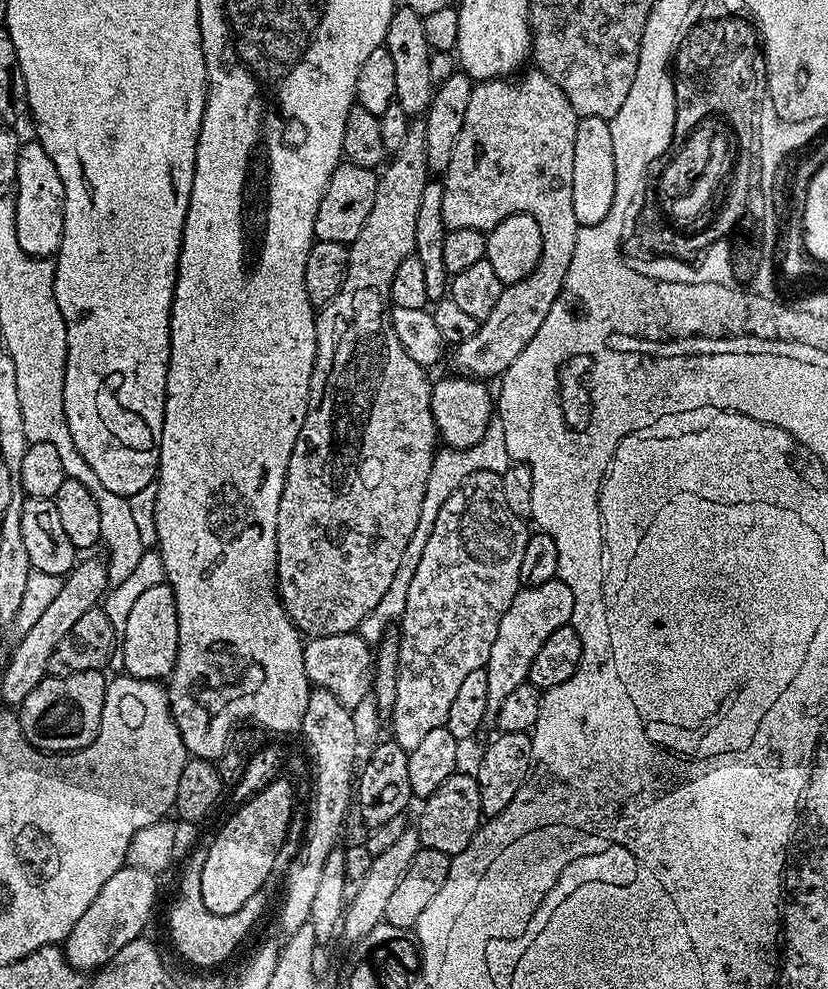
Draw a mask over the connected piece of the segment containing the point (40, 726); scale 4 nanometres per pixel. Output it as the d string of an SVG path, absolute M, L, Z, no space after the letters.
M90 669L66 677L47 675L42 682L38 682L38 686L30 690L30 695L18 708L20 725L28 741L42 752L76 752L79 748L90 746L102 726L102 706L108 689L108 680L104 675L103 671Z

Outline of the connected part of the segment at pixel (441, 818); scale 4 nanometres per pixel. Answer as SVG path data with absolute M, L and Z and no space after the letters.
M460 770L451 775L432 796L423 801L424 806L418 816L418 822L414 826L419 834L421 847L439 850L450 857L471 847L473 836L480 827L484 816L475 775L463 772Z

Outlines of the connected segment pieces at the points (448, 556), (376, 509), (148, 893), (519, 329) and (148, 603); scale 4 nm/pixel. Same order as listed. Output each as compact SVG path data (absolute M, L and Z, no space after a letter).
M475 472L442 502L442 510L438 510L438 519L434 522L434 531L426 541L426 550L422 550L422 558L418 562L418 570L414 570L414 578L410 582L410 590L406 594L406 610L398 621L398 635L400 637L400 649L398 650L398 695L394 698L394 710L390 717L392 723L391 739L395 740L402 750L412 752L414 746L419 746L430 730L438 730L444 727L446 718L450 714L450 705L458 694L463 680L479 668L487 668L490 650L494 647L494 638L498 638L498 622L502 622L502 614L510 610L510 602L522 587L520 583L520 567L522 566L522 554L526 554L526 542L530 535L530 528L527 528L525 521L511 512L504 504L502 498L502 475L498 472Z
M416 118L408 125L406 142L402 142L402 147L397 152L391 153L390 159L376 177L374 206L370 210L370 215L366 217L358 238L348 249L348 273L342 282L342 290L325 308L319 309L316 317L316 361L310 382L308 409L306 418L302 422L302 430L298 430L298 438L290 454L282 498L278 502L276 531L276 591L279 592L280 603L283 604L294 627L308 638L346 634L359 629L362 618L366 618L366 614L370 614L370 610L374 610L374 606L382 602L382 594L390 590L390 581L398 571L398 566L402 562L402 553L410 543L410 537L414 535L414 530L418 526L418 517L422 515L422 497L426 494L426 478L430 478L430 466L438 451L438 433L432 413L433 381L428 380L427 374L424 373L425 365L417 357L406 354L406 350L402 350L402 342L398 342L398 334L394 334L392 325L394 305L390 294L390 282L394 282L394 270L398 270L402 258L415 253L414 229L418 223L418 206L422 203L422 190L426 190L429 179L430 173L426 162L426 126L423 119Z
M125 866L119 868L112 877L98 890L98 898L90 902L86 914L74 922L74 930L62 942L64 956L80 972L95 973L126 946L126 942L141 939L144 927L152 916L152 907L156 904L156 880L153 873L145 868Z
M539 70L531 71L525 71L523 74L517 75L515 79L482 80L473 87L466 109L466 118L462 118L462 134L458 134L458 142L454 142L454 158L450 158L450 166L442 173L444 182L442 218L445 228L469 228L487 234L492 231L494 226L498 226L498 222L521 212L522 214L530 214L530 218L534 218L534 222L538 222L538 230L542 230L542 254L538 266L524 280L520 280L515 286L506 286L502 290L502 298L498 298L494 310L490 310L490 318L480 321L480 328L474 334L474 338L469 338L467 342L455 345L453 352L456 353L452 356L453 362L456 363L455 371L469 378L503 377L505 370L512 367L514 358L518 358L518 354L522 354L522 350L526 350L530 338L534 338L538 334L542 322L546 322L546 314L552 312L552 308L565 291L568 271L570 270L570 258L576 256L578 230L582 227L578 218L574 218L574 130L578 117L574 106L570 106L570 98L566 98L566 94L562 94L562 90L558 90L558 86L554 86L554 82L550 82L550 78L546 78L546 74L542 74Z
M167 582L151 587L135 600L127 619L122 647L123 671L127 675L157 682L171 676L178 658L178 606L174 602L174 590Z

